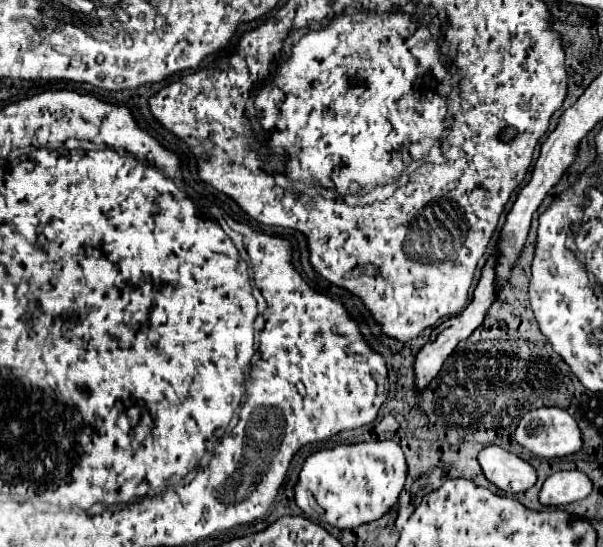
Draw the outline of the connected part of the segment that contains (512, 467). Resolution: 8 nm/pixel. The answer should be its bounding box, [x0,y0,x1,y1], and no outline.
[479,445,537,493]

